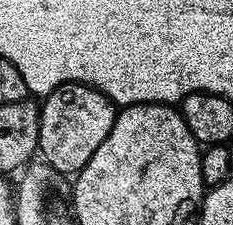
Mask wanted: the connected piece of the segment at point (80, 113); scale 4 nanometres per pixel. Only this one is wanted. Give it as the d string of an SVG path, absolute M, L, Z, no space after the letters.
M86 83L60 85L52 94L45 96L40 103L38 112L38 151L41 158L59 176L77 176L78 172L84 169L84 165L88 165L88 161L92 161L92 153L96 153L96 149L100 149L104 137L108 137L108 133L114 124L115 114L116 104L103 91L89 87Z

